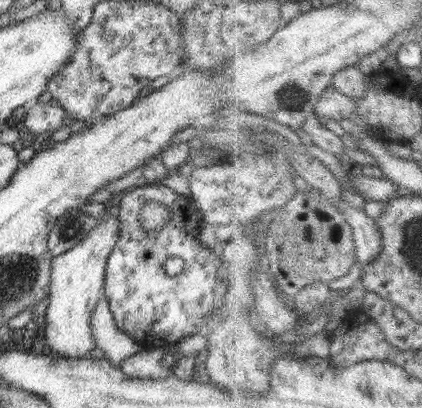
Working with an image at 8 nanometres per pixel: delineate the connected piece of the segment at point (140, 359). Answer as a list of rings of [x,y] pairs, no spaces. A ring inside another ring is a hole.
[[[170,345],[164,349],[143,349],[142,351],[126,358],[120,364],[120,370],[130,378],[139,379],[161,379],[168,375],[167,368],[162,366],[162,357],[166,354],[172,354],[178,360],[182,358],[176,345]]]

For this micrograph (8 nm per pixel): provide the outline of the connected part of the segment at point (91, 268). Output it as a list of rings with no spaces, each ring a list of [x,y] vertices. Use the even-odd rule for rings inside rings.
[[[106,216],[84,240],[80,240],[72,250],[59,256],[53,256],[51,262],[51,278],[48,294],[48,308],[46,309],[46,325],[42,337],[53,356],[60,354],[68,360],[92,358],[91,351],[96,349],[91,331],[91,316],[97,302],[105,298],[104,282],[105,270],[110,253],[118,243],[120,235],[120,220],[116,216]]]

